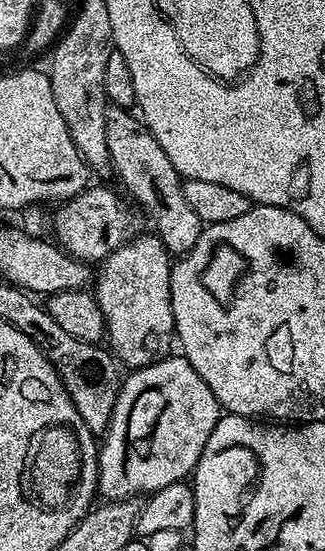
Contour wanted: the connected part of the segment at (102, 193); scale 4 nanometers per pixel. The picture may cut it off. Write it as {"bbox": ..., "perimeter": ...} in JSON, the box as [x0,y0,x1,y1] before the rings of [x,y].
{"bbox":[55,186,138,266],"perimeter":[[[90,186],[78,196],[64,201],[58,207],[61,209],[58,210],[57,216],[55,212],[56,243],[76,260],[83,260],[86,264],[93,266],[106,260],[111,253],[119,250],[119,246],[123,246],[125,241],[138,235],[138,213],[134,205],[120,191],[117,192],[112,192],[109,188]]]}

